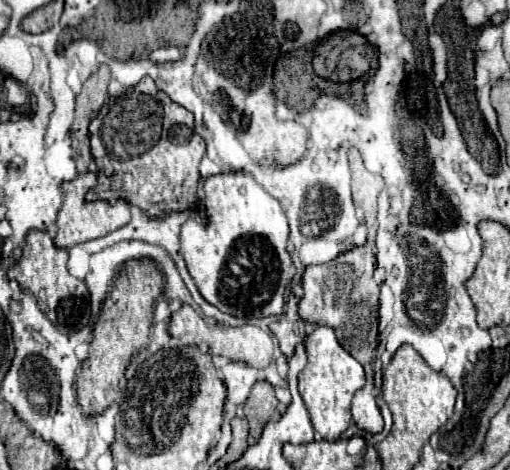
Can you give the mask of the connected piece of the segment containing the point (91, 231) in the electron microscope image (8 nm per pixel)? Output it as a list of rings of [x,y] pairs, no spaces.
[[[83,173],[83,175],[77,175],[73,181],[67,183],[67,193],[65,193],[65,201],[63,201],[63,207],[57,215],[57,237],[55,237],[55,243],[59,247],[73,247],[77,243],[83,243],[83,241],[91,241],[91,239],[97,239],[97,237],[103,237],[123,225],[129,223],[129,209],[131,205],[125,201],[125,199],[119,199],[117,203],[109,203],[109,201],[93,201],[93,203],[87,203],[85,201],[85,195],[91,187],[95,187],[95,175],[97,173]]]

